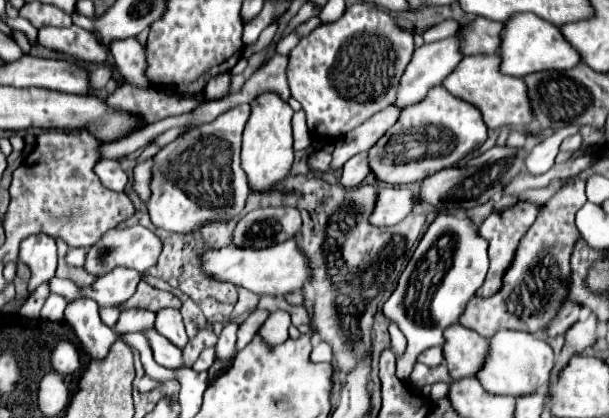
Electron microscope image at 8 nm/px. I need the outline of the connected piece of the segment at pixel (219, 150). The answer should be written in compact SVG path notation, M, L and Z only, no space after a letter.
M239 104L217 116L217 120L183 132L153 156L151 198L147 200L147 210L157 228L191 232L207 220L229 220L243 210L249 184L239 156L247 118L249 104Z

